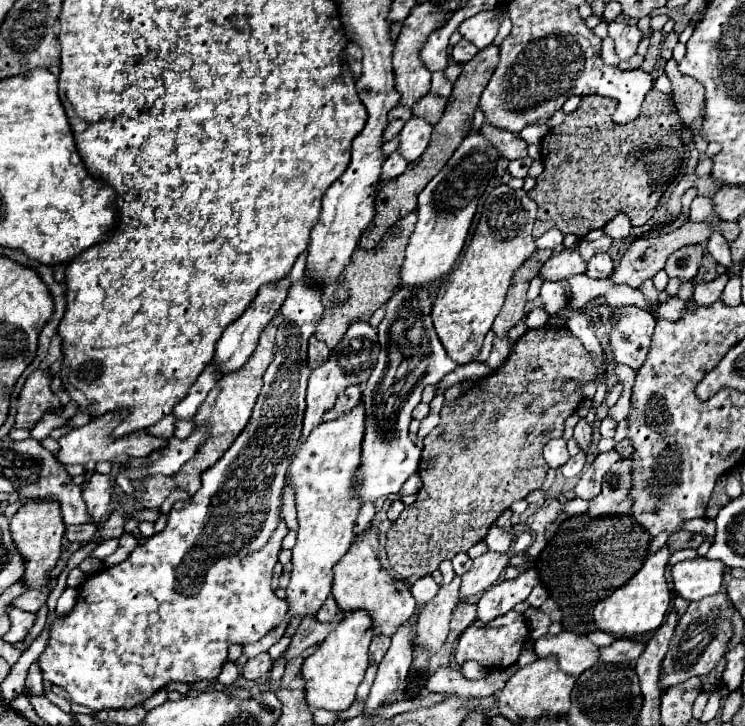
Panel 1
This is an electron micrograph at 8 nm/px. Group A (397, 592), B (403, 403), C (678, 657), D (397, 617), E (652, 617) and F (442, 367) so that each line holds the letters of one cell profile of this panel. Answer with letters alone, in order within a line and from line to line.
A D
B F
C
E

